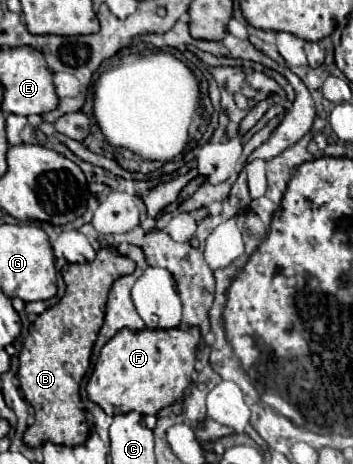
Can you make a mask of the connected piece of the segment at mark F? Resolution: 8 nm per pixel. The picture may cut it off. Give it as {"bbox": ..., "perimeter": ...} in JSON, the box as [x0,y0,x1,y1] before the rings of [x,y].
{"bbox":[86,327,200,415],"perimeter":[[[190,327],[188,331],[182,329],[142,329],[142,331],[130,331],[120,329],[100,351],[98,361],[94,365],[94,371],[88,379],[86,391],[88,399],[104,409],[106,415],[122,415],[136,411],[140,415],[158,415],[162,409],[174,405],[178,399],[184,397],[186,387],[192,383],[192,371],[196,363],[196,351],[198,351],[200,331],[196,327]]]}

